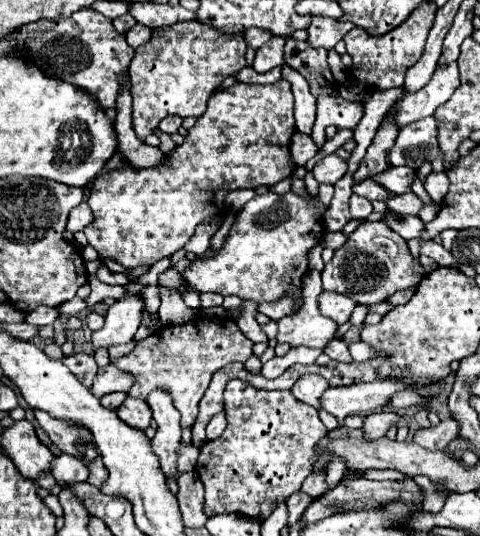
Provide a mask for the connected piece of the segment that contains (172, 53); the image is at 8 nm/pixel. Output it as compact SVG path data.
M199 21L175 23L171 27L153 29L151 39L135 49L129 65L133 95L133 129L143 141L163 117L201 117L207 99L219 89L225 77L239 73L245 63L247 43L243 35L225 37L217 29L205 29Z

